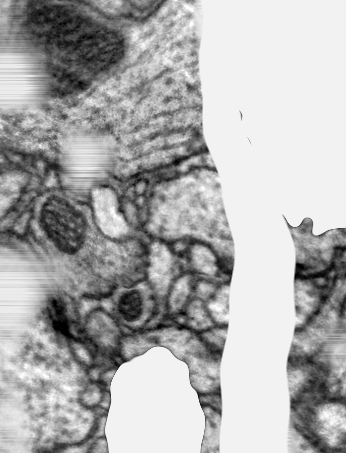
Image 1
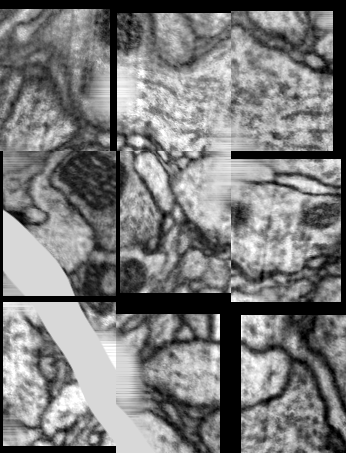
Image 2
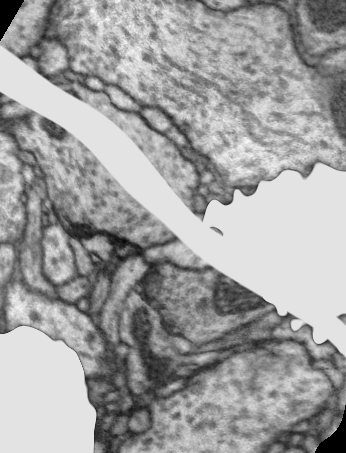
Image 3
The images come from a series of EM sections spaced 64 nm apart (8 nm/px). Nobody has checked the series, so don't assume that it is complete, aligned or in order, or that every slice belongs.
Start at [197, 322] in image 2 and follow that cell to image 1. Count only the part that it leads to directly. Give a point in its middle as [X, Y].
[198, 320]

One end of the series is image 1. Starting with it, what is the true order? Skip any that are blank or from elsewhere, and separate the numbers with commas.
1, 3, 2

